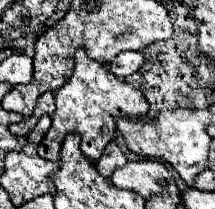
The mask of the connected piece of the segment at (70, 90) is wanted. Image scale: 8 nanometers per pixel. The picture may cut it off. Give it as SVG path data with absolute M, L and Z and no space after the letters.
M78 50L74 56L74 72L70 80L54 92L56 96L56 112L52 114L52 126L46 132L44 140L38 146L38 154L46 160L60 160L60 148L66 138L66 134L78 132L82 136L82 154L88 160L98 160L106 148L116 138L116 122L122 116L128 118L140 118L148 112L148 100L144 94L124 80L116 78L112 72L108 72L100 62L86 56L84 50Z

